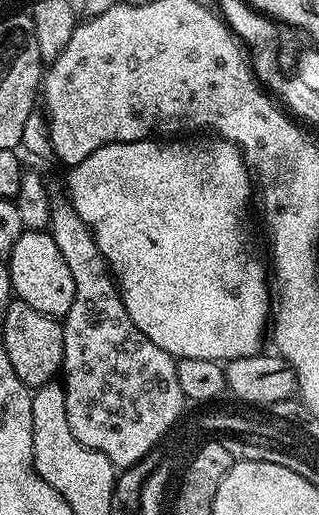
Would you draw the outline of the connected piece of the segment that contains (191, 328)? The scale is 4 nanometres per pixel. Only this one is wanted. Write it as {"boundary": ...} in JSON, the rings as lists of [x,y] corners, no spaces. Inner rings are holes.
{"boundary":[[[206,136],[203,142],[182,142],[186,140],[143,140],[140,142],[113,142],[107,146],[101,146],[96,148],[96,152],[92,152],[84,160],[80,160],[80,164],[69,167],[68,174],[70,179],[67,180],[66,186],[70,189],[70,197],[68,202],[71,204],[79,214],[80,220],[83,221],[84,225],[94,235],[94,240],[98,245],[100,253],[105,258],[106,262],[109,263],[109,269],[114,277],[114,281],[117,282],[118,291],[122,295],[124,308],[128,310],[128,314],[131,316],[132,321],[137,328],[140,328],[148,340],[151,341],[152,345],[163,349],[164,352],[169,354],[171,359],[180,358],[191,358],[192,360],[212,360],[213,362],[228,363],[232,360],[240,360],[241,358],[247,358],[253,354],[259,353],[263,349],[262,337],[267,337],[268,334],[268,323],[272,318],[272,282],[268,277],[268,266],[260,255],[254,251],[254,246],[250,243],[250,234],[246,231],[246,205],[251,205],[252,202],[252,175],[248,167],[246,167],[246,161],[242,158],[242,153],[238,151],[238,147],[227,142],[225,138],[219,138],[217,136]]]}

